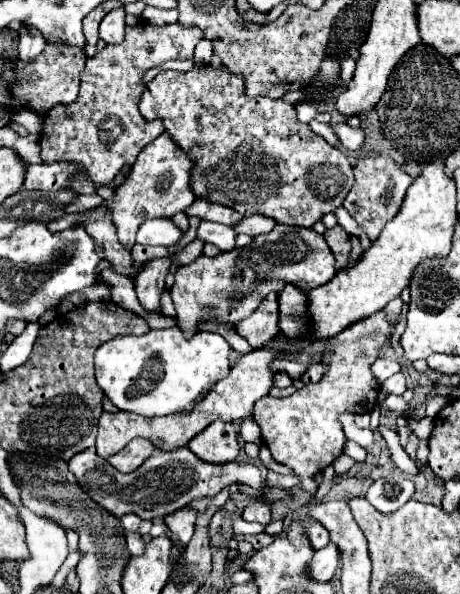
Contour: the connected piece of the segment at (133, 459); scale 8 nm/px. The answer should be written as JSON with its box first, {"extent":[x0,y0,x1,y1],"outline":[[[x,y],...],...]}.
{"extent":[108,438,156,472],"outline":[[[134,438],[124,450],[120,450],[120,454],[110,456],[108,462],[120,472],[134,472],[140,464],[144,464],[150,458],[154,450],[156,446],[148,438]]]}

